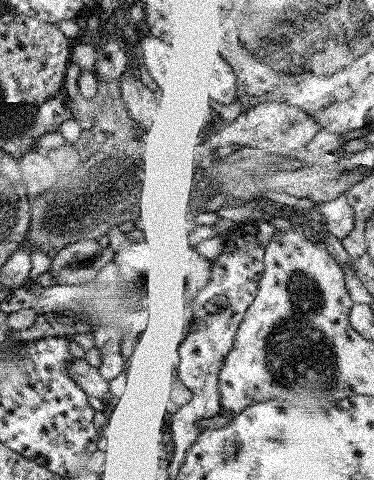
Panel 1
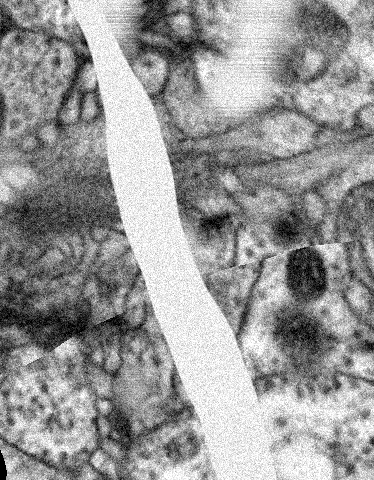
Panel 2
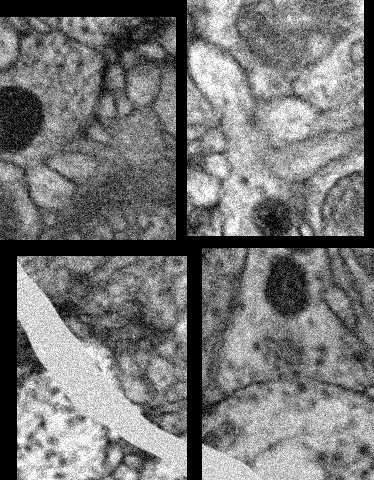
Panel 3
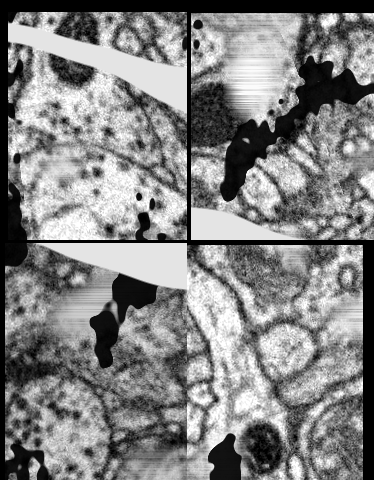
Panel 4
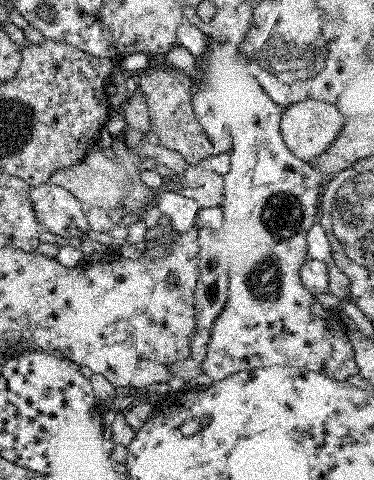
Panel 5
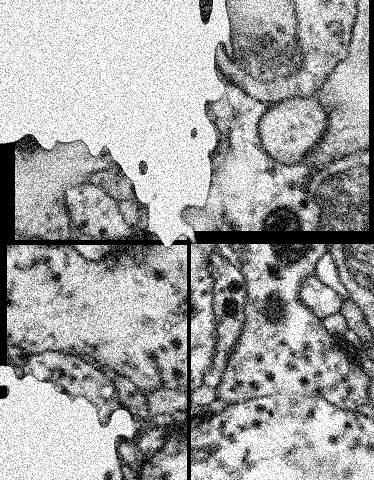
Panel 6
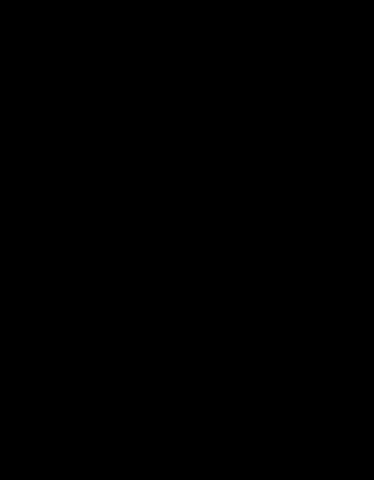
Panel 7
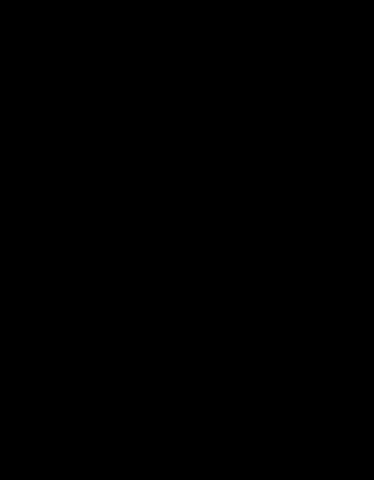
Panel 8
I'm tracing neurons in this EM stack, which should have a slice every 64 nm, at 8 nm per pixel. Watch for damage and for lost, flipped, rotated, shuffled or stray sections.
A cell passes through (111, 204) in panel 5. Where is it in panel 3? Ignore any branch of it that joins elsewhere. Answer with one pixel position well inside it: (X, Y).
(74, 167)

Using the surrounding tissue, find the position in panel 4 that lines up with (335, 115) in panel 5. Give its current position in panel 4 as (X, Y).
(316, 340)

